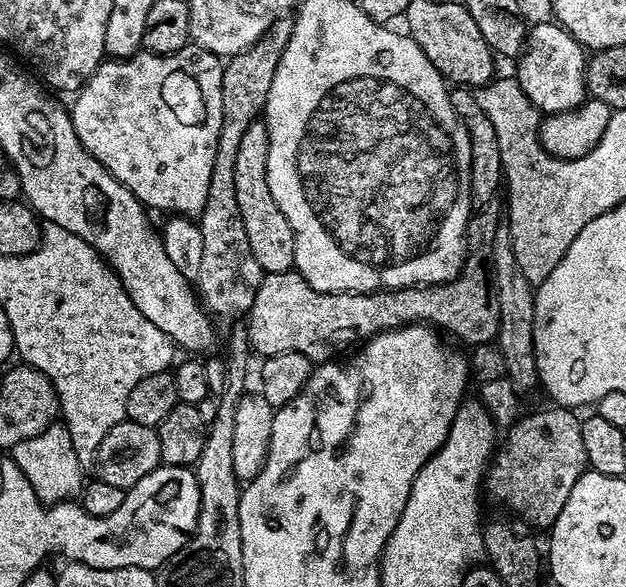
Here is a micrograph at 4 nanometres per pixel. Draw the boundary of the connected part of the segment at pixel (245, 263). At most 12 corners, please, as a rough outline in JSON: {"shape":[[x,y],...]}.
{"shape":[[292,19],[222,73],[222,129],[198,216],[198,298],[247,316],[265,277],[234,194],[234,160],[261,118]]}

